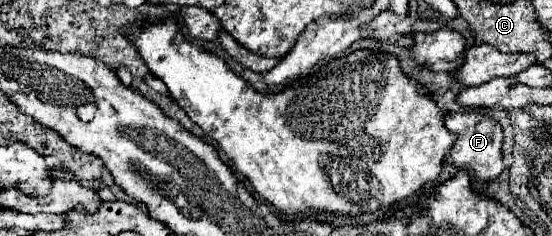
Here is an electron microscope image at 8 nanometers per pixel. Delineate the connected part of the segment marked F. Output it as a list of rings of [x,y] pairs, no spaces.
[[[448,112],[444,116],[444,124],[448,130],[452,130],[458,136],[454,146],[450,148],[450,158],[460,170],[472,172],[476,180],[494,180],[500,176],[500,172],[504,170],[502,164],[504,134],[502,134],[502,126],[494,118],[478,112]]]

